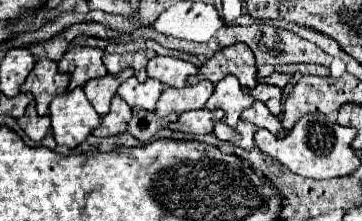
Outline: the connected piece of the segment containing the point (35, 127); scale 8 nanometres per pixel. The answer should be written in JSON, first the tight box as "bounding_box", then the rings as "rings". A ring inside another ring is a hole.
{"bounding_box":[19,102,51,142],"rings":[[[31,102],[23,114],[23,118],[19,118],[19,126],[21,130],[35,142],[39,142],[41,138],[45,138],[51,130],[51,120],[49,116],[39,116],[35,110],[35,104]]]}

